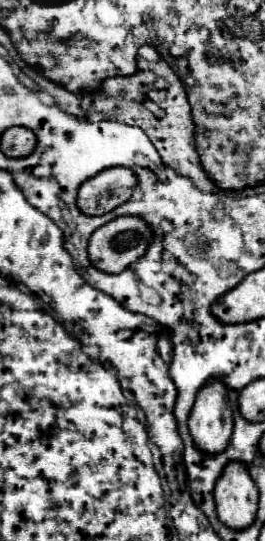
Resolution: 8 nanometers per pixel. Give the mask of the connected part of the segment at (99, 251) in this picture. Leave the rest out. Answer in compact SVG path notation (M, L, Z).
M125 215L119 219L113 219L99 227L91 239L89 239L89 259L91 263L105 271L105 273L121 273L129 265L133 265L137 259L141 259L151 243L151 227L145 223L145 219L137 215Z

